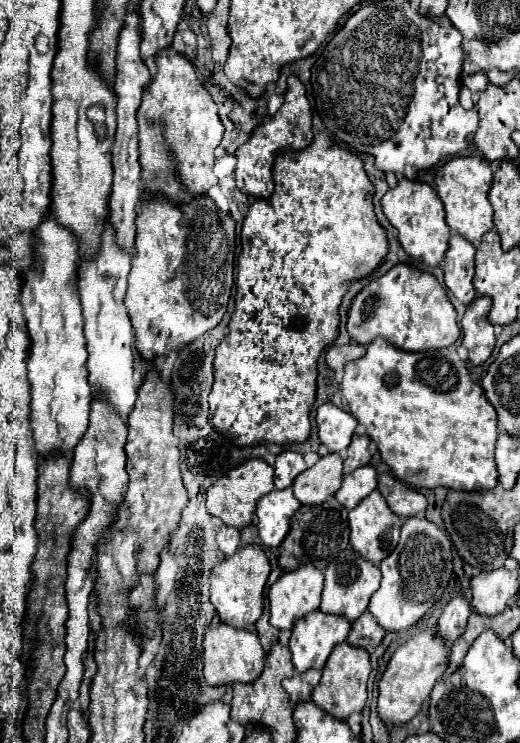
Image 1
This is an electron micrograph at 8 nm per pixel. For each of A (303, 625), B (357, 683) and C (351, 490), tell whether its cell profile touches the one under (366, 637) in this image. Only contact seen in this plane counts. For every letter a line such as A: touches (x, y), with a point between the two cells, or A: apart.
A: touches (348, 632)
B: touches (358, 647)
C: apart

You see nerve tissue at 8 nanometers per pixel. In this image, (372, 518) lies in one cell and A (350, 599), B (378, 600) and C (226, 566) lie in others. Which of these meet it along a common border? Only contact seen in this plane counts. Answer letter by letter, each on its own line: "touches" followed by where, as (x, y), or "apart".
A: touches (364, 556)
B: touches (396, 544)
C: apart

